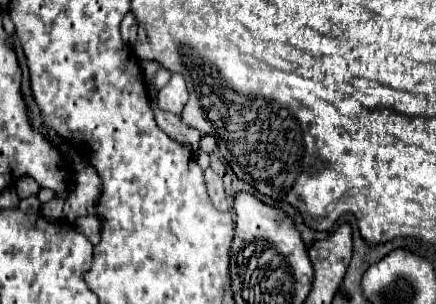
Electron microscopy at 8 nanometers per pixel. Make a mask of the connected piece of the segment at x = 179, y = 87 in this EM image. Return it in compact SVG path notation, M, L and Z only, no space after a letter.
M173 74L171 80L157 92L155 98L157 98L157 106L161 110L181 114L183 106L187 104L187 98L189 98L189 92L187 92L187 86L183 82L183 76Z

